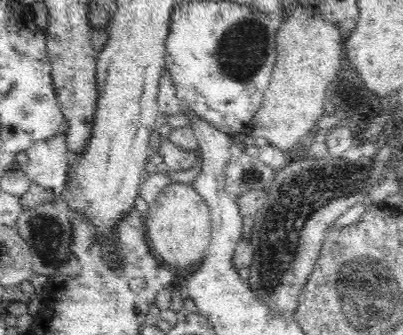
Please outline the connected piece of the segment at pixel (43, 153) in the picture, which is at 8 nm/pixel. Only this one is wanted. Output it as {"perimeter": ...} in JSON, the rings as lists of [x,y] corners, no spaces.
{"perimeter":[[[55,135],[35,143],[26,153],[29,162],[23,171],[30,182],[52,190],[56,198],[61,195],[69,181],[68,168],[71,163],[66,135]]]}

